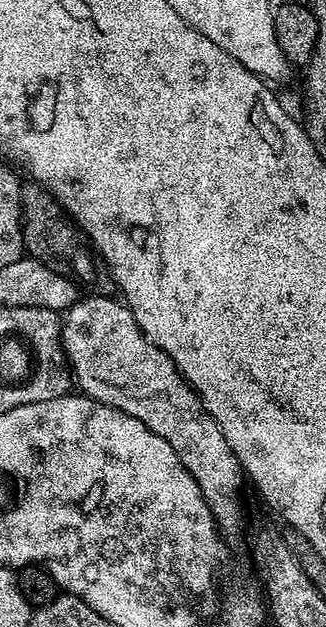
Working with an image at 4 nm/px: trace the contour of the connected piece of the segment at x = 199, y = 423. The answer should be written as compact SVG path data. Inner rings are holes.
M112 296L87 297L81 297L67 310L60 327L60 341L64 343L64 355L68 357L75 385L88 397L110 408L118 408L126 412L126 416L134 416L134 420L142 420L142 424L146 424L150 432L162 436L162 440L166 440L166 444L174 448L190 476L194 476L221 531L238 529L240 521L244 518L243 512L240 511L239 494L242 471L240 462L232 455L232 450L226 444L218 424L208 415L203 402L188 385L187 380L180 375L176 365L141 332L123 301Z

